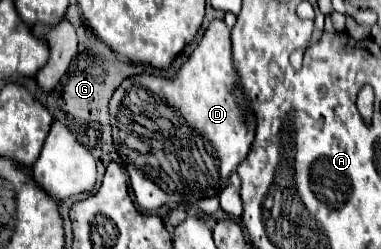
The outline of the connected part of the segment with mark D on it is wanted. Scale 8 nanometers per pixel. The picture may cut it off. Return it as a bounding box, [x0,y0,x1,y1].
[108,20,254,212]

